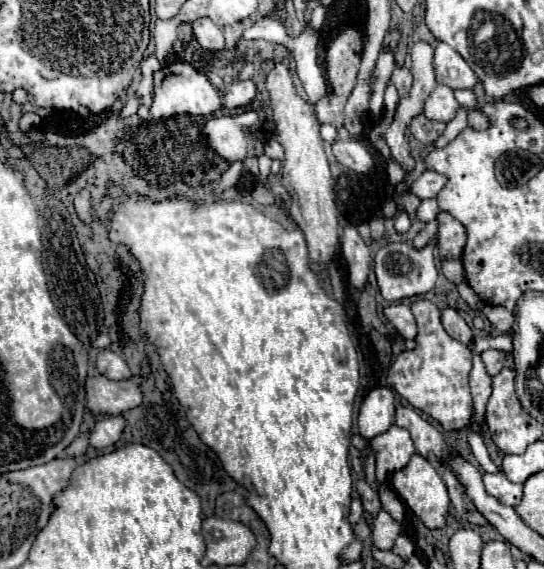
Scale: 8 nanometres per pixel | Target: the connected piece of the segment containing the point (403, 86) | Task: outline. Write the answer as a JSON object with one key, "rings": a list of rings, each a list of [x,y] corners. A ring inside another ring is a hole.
{"rings":[[[394,69],[394,75],[392,79],[396,81],[396,89],[400,93],[400,97],[406,97],[410,93],[410,87],[412,87],[412,75],[408,69]]]}

